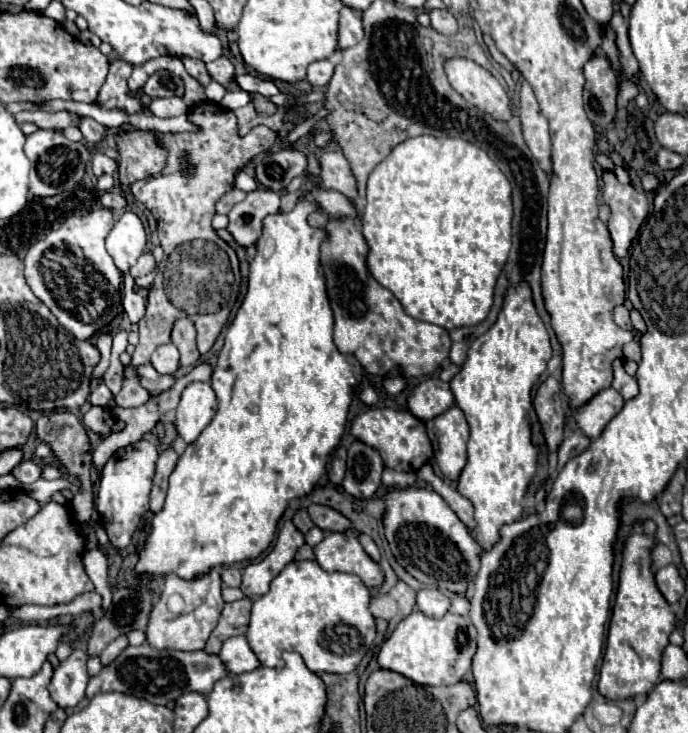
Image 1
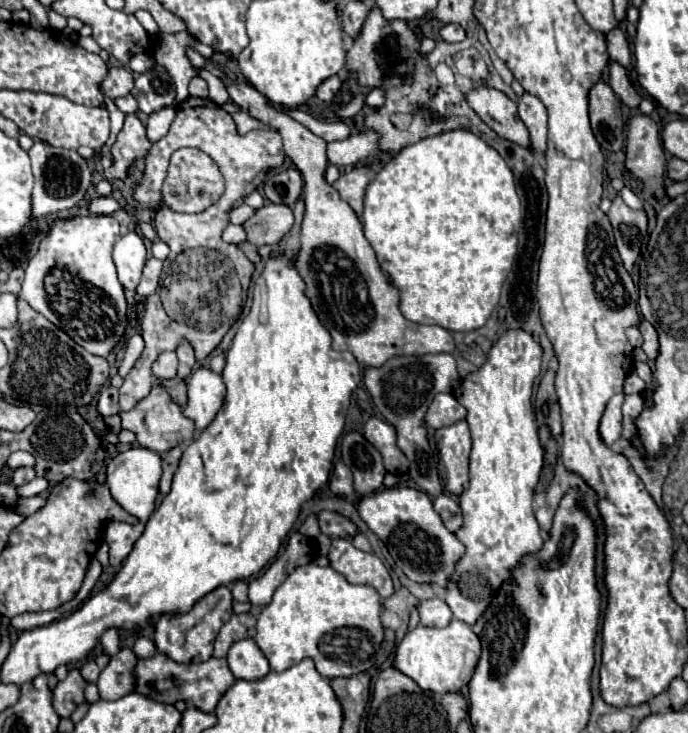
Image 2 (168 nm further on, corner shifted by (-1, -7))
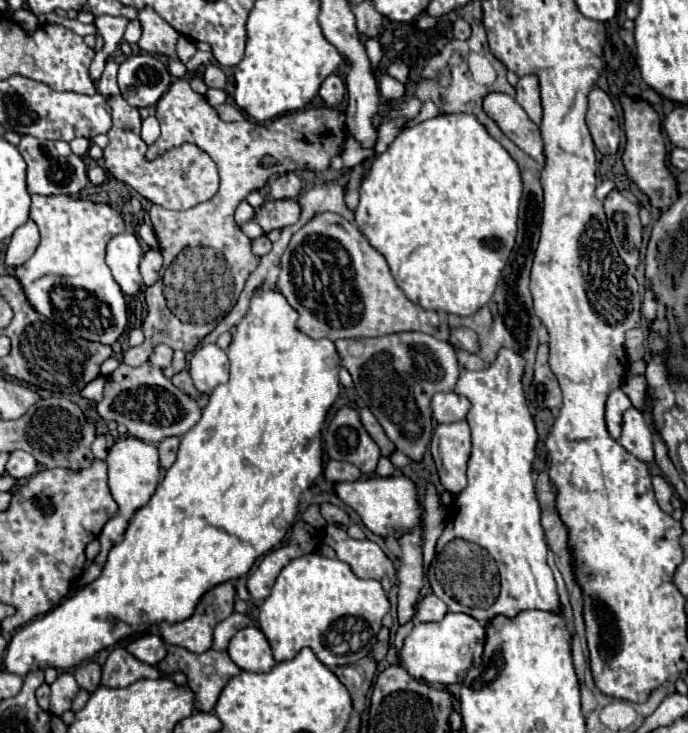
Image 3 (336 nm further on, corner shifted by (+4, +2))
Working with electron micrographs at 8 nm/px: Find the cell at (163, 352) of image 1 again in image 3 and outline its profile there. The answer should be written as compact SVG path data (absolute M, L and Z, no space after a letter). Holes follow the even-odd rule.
M158 344L150 354L150 364L158 368L166 368L170 366L170 362L172 362L172 348L166 344Z

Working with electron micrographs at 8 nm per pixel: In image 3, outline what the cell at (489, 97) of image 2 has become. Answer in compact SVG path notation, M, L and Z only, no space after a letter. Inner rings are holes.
M488 92L484 96L484 112L500 126L500 130L526 154L530 154L536 162L544 164L542 138L536 124L530 122L528 114L520 108L520 104L502 92Z

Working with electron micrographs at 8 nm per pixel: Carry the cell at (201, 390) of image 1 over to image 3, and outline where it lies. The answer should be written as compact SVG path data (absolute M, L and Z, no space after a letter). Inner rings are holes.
M216 344L200 346L192 360L190 360L190 376L196 386L196 390L202 392L202 398L208 398L208 394L228 380L228 358L226 352L220 350Z

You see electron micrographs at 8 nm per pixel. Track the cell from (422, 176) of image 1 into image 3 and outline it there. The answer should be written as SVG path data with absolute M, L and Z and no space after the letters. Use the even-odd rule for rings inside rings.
M438 114L436 118L424 120L422 124L416 124L412 128L402 130L396 140L388 146L386 152L378 154L368 170L368 174L362 180L360 186L360 204L356 208L356 224L362 230L362 234L368 238L368 242L386 258L390 272L400 286L400 290L406 294L410 302L424 310L442 310L456 316L472 316L476 314L494 294L496 282L500 278L500 272L506 264L506 258L512 252L514 238L516 238L516 220L518 220L518 204L522 196L522 180L518 164L512 160L512 156L502 148L500 142L496 142L486 128L472 116L472 114Z

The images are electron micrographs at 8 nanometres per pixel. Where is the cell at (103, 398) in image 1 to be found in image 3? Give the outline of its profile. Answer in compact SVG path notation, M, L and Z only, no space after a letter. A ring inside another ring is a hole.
M98 376L94 382L90 382L80 394L88 400L94 400L94 402L100 402L104 398L104 386L106 386L106 378L104 376Z

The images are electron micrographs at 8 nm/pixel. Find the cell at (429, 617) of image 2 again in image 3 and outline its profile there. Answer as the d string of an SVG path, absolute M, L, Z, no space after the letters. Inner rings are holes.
M426 594L424 600L418 602L418 612L416 612L416 618L420 622L438 622L444 618L444 614L448 612L446 604L436 596L436 594Z

